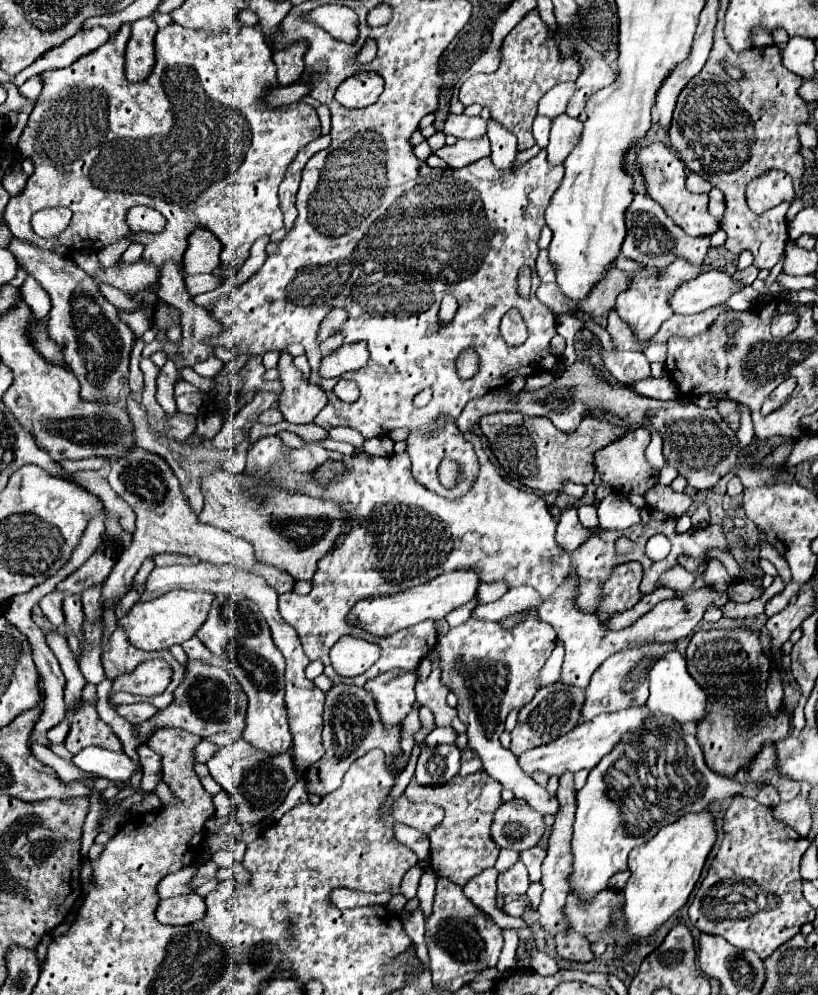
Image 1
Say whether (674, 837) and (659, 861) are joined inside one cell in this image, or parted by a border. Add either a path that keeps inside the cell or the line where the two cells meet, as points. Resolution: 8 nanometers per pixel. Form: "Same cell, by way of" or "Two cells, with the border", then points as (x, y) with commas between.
Same cell, by way of (670, 851)

